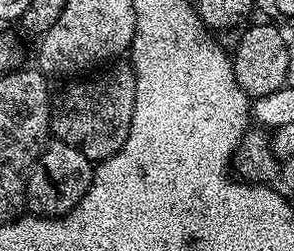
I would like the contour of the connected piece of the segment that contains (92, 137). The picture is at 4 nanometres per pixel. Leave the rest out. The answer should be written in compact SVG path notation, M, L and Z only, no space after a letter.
M105 65L100 69L90 70L88 73L78 74L76 77L70 78L69 83L61 92L52 96L49 104L49 129L53 139L63 141L67 145L71 145L71 149L79 149L79 153L83 153L83 157L87 157L91 161L100 161L107 157L113 156L115 153L119 153L119 149L123 149L123 141L129 139L129 130L131 129L131 117L135 113L135 81L137 76L133 72L132 66L125 65L125 67L113 67L117 65Z

